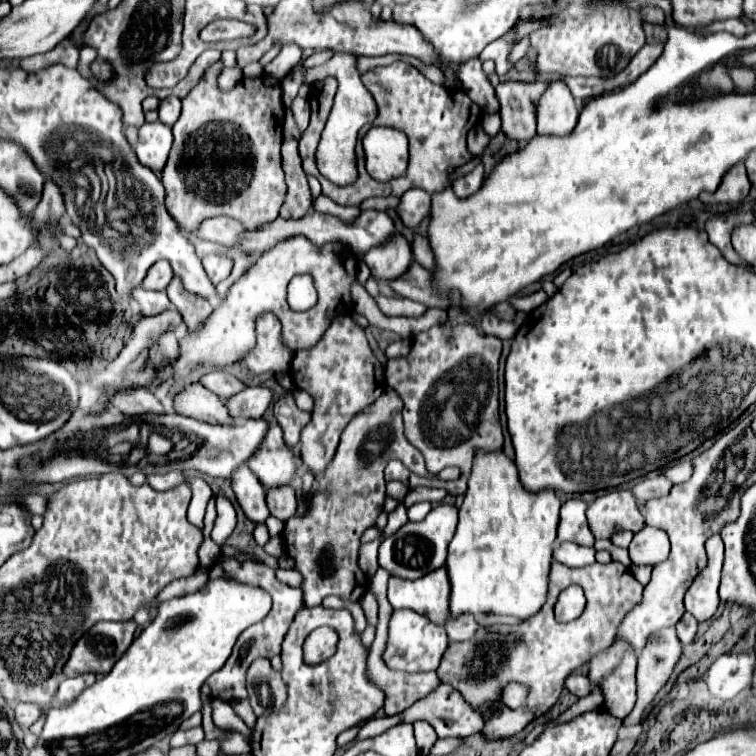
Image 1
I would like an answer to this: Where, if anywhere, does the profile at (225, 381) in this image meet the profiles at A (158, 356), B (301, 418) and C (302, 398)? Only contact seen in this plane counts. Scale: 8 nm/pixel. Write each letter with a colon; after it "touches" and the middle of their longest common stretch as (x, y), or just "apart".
A: apart
B: apart
C: apart

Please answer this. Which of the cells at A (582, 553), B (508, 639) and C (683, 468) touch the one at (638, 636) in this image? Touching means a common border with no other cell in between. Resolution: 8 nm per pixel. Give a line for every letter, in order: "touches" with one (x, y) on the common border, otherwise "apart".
A: apart
B: touches (628, 611)
C: touches (690, 475)

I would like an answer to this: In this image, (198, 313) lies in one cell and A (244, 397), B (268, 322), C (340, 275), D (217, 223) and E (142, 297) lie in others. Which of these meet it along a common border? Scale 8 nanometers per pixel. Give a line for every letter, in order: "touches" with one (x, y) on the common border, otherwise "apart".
A: apart
B: apart
C: touches (202, 321)
D: apart
E: touches (168, 298)

